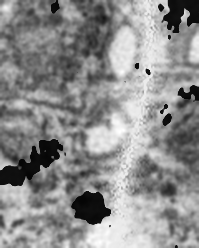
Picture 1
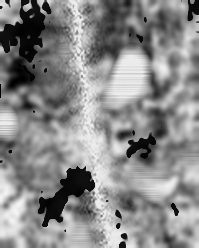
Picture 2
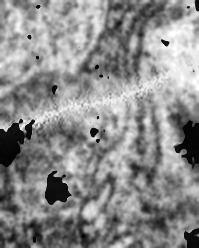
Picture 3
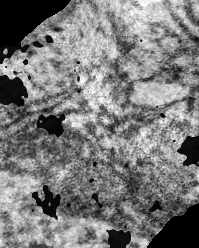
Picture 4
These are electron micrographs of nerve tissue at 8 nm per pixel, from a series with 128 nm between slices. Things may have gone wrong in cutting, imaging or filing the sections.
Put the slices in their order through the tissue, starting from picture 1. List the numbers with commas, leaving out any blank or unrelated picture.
1, 2, 4, 3

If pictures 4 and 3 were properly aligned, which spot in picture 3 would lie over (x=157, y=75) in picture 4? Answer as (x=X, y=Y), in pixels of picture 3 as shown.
(x=117, y=190)

